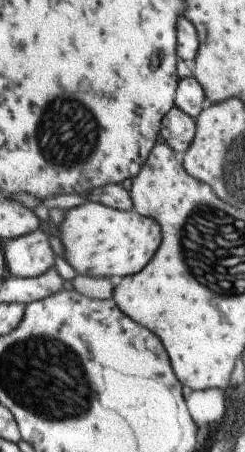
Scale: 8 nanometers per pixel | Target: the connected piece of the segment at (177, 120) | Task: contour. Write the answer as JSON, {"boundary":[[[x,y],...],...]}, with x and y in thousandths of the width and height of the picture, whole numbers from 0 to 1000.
{"boundary":[[[722,235],[661,268],[661,305],[690,319],[710,336],[735,345],[755,343],[796,312],[804,272],[776,254],[747,250]]]}

